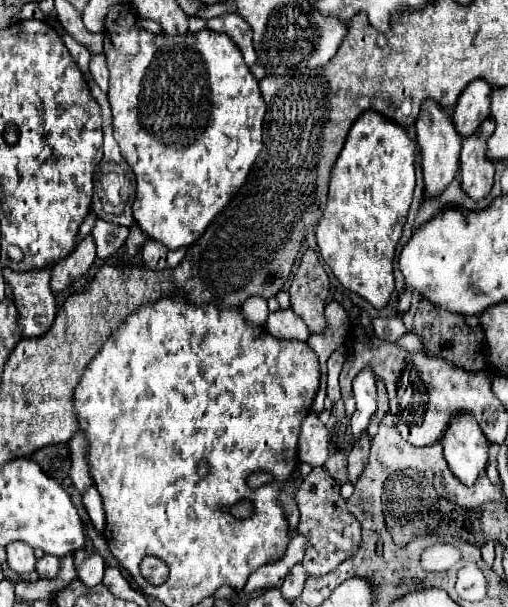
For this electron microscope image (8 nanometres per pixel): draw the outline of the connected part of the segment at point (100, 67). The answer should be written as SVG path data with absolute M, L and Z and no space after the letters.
M92 56L92 60L90 60L90 72L94 76L94 82L102 88L102 92L108 92L110 72L108 72L106 58L104 56Z

